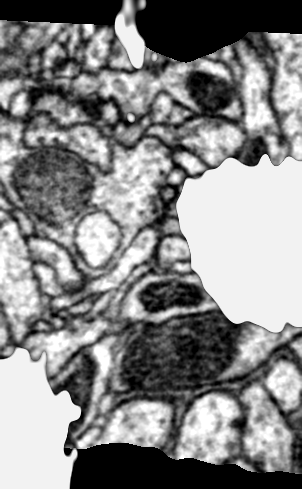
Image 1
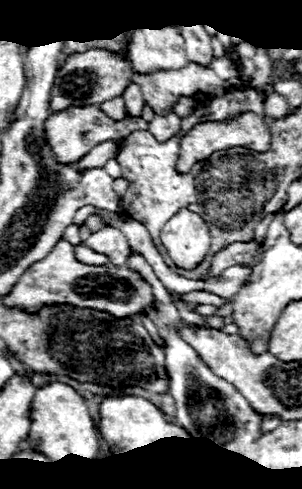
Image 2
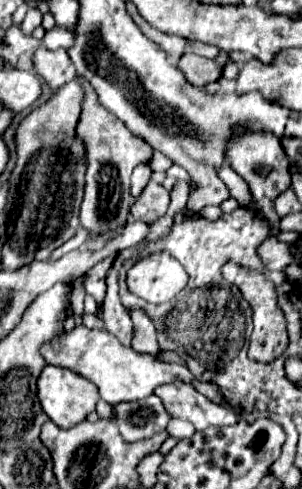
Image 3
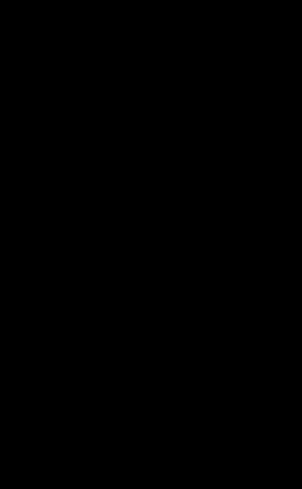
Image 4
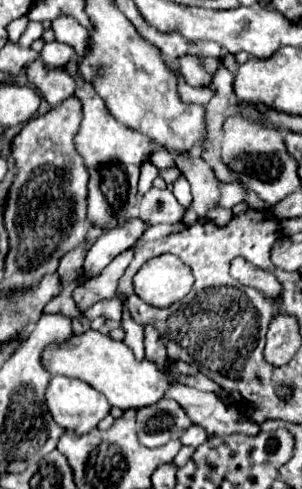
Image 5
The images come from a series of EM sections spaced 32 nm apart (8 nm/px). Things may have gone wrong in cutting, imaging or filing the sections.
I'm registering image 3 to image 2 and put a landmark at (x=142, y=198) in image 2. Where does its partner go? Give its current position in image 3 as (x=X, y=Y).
(x=197, y=234)

